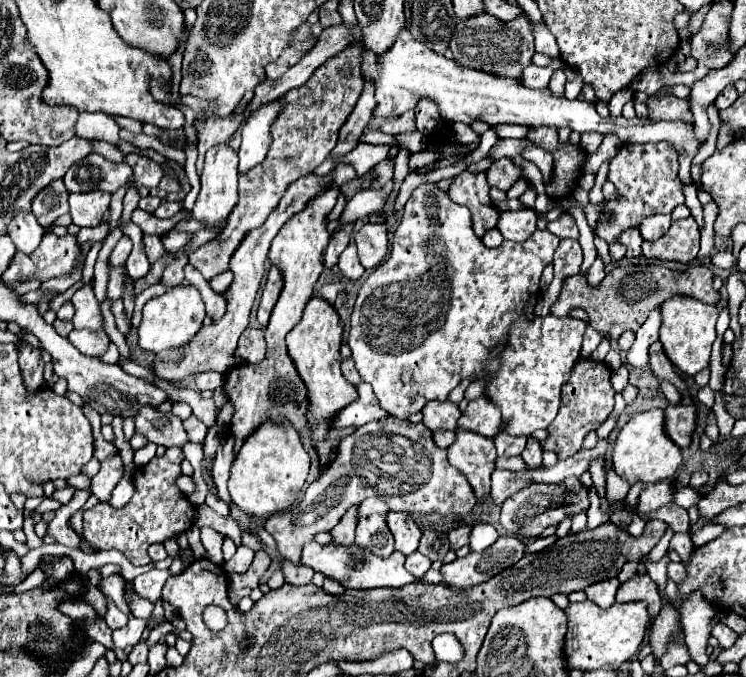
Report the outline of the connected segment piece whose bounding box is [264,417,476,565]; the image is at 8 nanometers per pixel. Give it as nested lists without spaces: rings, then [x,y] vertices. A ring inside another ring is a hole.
[[[386,417],[378,423],[366,423],[344,437],[336,447],[332,463],[322,469],[318,479],[306,489],[304,499],[294,509],[266,519],[264,529],[274,537],[278,553],[298,565],[298,549],[310,543],[316,533],[330,531],[350,505],[360,505],[366,497],[380,497],[388,503],[390,511],[404,513],[436,511],[444,515],[468,515],[476,505],[470,483],[448,463],[446,449],[432,443],[424,423],[414,425],[410,421]],[[392,435],[402,435],[418,447],[386,447]]]

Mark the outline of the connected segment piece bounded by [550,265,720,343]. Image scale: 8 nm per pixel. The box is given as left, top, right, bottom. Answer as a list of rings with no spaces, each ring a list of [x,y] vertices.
[[[624,265],[624,267],[612,269],[604,277],[602,285],[592,289],[586,285],[586,275],[580,273],[580,275],[566,279],[560,297],[550,307],[550,313],[564,317],[574,307],[580,307],[590,315],[592,325],[600,333],[610,333],[612,343],[616,343],[616,339],[624,331],[636,331],[646,321],[650,309],[662,305],[670,297],[686,295],[686,297],[698,299],[708,305],[718,305],[720,293],[712,289],[712,279],[714,279],[714,273],[704,265],[694,265],[686,273],[674,273],[662,265],[642,265],[642,267],[640,265]]]

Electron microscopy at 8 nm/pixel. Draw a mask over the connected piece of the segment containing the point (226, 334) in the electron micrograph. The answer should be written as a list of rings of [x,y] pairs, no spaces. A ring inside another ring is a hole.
[[[338,165],[332,173],[328,173],[326,177],[316,177],[316,175],[304,175],[298,181],[290,183],[288,189],[284,191],[284,197],[280,199],[278,207],[268,215],[266,223],[258,229],[254,229],[252,233],[246,235],[246,239],[242,241],[242,245],[234,251],[234,257],[230,259],[230,271],[234,273],[234,283],[228,287],[228,291],[224,293],[226,299],[226,313],[220,321],[214,321],[212,325],[202,327],[194,339],[186,345],[186,347],[178,347],[178,349],[166,349],[162,353],[154,355],[154,361],[150,363],[150,371],[156,379],[164,379],[170,383],[180,383],[188,377],[194,377],[198,373],[204,371],[216,371],[216,373],[226,373],[228,369],[232,369],[234,363],[234,351],[236,351],[236,343],[238,337],[242,335],[242,331],[248,327],[248,317],[250,317],[250,309],[252,303],[256,299],[258,289],[260,289],[260,281],[264,275],[264,261],[270,249],[272,239],[276,237],[276,233],[280,231],[280,227],[298,211],[304,209],[306,201],[310,201],[310,197],[314,197],[316,193],[320,193],[330,181],[336,181],[338,185],[344,185],[348,181],[352,181],[356,177],[356,171],[350,169],[350,165]]]

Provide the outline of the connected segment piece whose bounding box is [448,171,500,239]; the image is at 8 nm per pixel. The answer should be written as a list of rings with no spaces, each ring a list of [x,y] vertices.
[[[460,173],[454,177],[454,183],[448,189],[448,195],[454,203],[466,205],[472,213],[472,227],[476,237],[484,237],[486,231],[494,229],[498,223],[500,213],[492,207],[492,201],[488,197],[490,187],[486,185],[486,175],[484,173]]]

